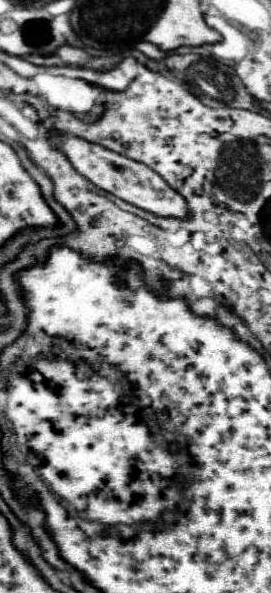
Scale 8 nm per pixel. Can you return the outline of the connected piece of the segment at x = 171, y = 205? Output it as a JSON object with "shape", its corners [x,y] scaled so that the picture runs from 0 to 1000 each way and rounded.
{"shape":[[[199,224],[192,238],[214,245],[214,251],[229,251],[244,258],[244,265],[273,278],[273,285],[295,295],[310,295],[332,309],[347,309],[354,315],[406,322],[428,332],[443,332],[443,336],[458,336],[458,339],[472,339],[472,342],[487,342],[531,356],[554,356],[583,366],[686,369],[686,363],[694,363],[686,336],[672,336],[672,329],[657,329],[657,322],[642,322],[576,288],[561,288],[531,275],[487,272],[458,261],[435,261],[435,258],[384,251],[376,245],[325,241],[325,238],[288,234],[288,231],[244,231],[244,228]]]}

